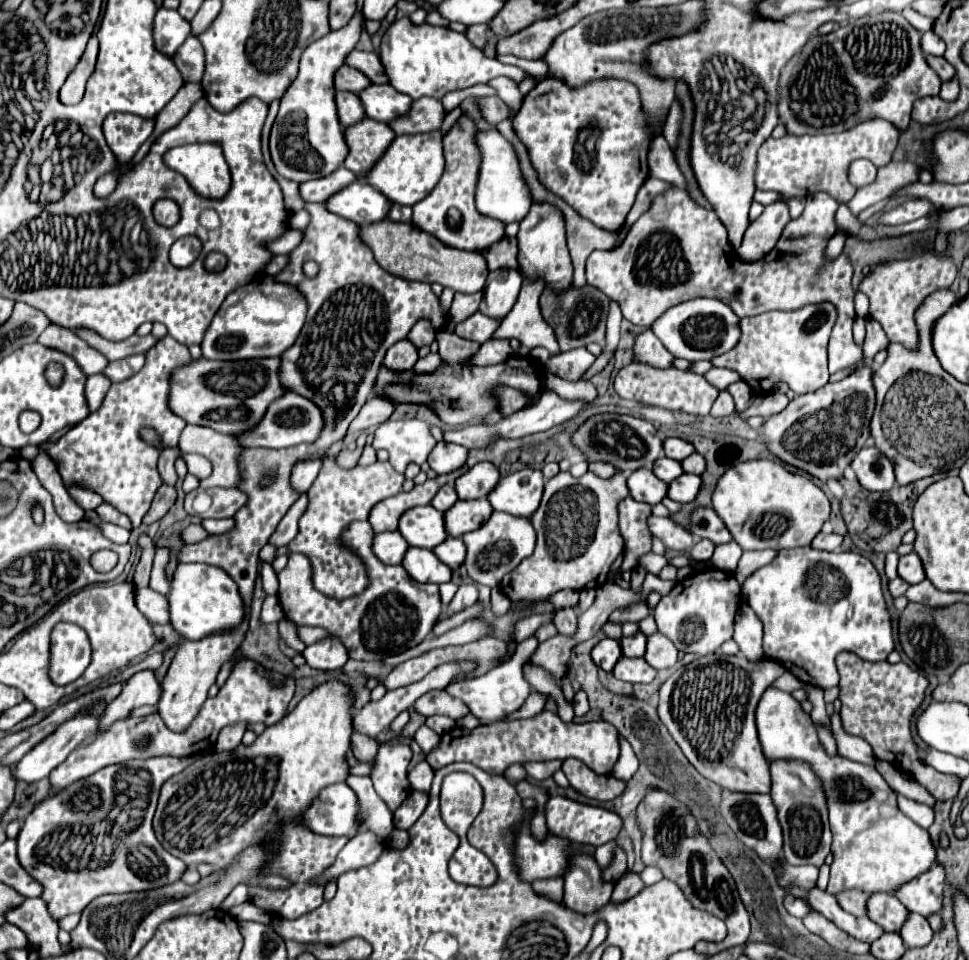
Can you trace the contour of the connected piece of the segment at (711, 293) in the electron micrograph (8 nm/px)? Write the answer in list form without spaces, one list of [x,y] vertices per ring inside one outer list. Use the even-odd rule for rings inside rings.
[[[675,187],[655,197],[651,209],[629,229],[625,241],[619,247],[605,249],[605,251],[597,249],[589,255],[587,281],[593,287],[601,289],[605,295],[609,295],[613,301],[617,301],[627,321],[635,325],[643,325],[643,327],[649,327],[665,309],[677,303],[695,299],[695,297],[719,299],[727,303],[739,317],[751,317],[751,315],[759,315],[765,311],[773,311],[773,309],[793,311],[809,303],[831,301],[837,307],[839,317],[837,317],[837,323],[833,327],[831,341],[829,341],[829,373],[841,371],[847,367],[859,367],[863,359],[863,349],[853,341],[853,333],[851,333],[851,327],[855,321],[855,309],[853,309],[855,291],[851,287],[853,267],[845,255],[837,257],[835,261],[823,263],[823,251],[827,245],[827,239],[837,231],[833,223],[837,207],[839,203],[825,191],[817,191],[809,195],[805,211],[801,213],[799,219],[793,219],[785,227],[775,249],[755,263],[745,263],[737,257],[737,253],[729,245],[727,229],[717,217],[717,213],[713,213],[713,209],[701,207],[685,191]]]

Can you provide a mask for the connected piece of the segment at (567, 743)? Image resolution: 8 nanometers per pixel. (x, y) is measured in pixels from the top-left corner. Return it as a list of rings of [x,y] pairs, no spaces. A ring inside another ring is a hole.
[[[543,711],[533,719],[503,721],[493,725],[479,725],[475,729],[455,727],[443,735],[441,745],[433,749],[425,759],[433,769],[439,769],[449,763],[467,761],[473,765],[485,765],[487,773],[503,775],[505,769],[517,761],[551,761],[577,757],[595,773],[611,773],[613,765],[619,759],[617,729],[607,721],[589,721],[589,723],[563,723],[555,713]]]

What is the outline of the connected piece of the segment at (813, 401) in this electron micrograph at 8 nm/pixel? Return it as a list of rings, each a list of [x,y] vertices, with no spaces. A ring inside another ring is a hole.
[[[859,367],[855,373],[837,383],[827,383],[817,391],[791,399],[781,413],[767,417],[761,433],[769,453],[801,471],[811,473],[823,483],[841,479],[869,437],[869,421],[875,409],[871,375],[873,371],[869,367]]]

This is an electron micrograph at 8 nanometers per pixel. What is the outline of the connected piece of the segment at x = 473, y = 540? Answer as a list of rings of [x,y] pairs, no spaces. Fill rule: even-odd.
[[[493,511],[489,521],[483,523],[477,531],[465,533],[463,541],[467,545],[465,567],[467,567],[469,577],[475,583],[481,583],[481,585],[487,585],[487,587],[497,587],[505,573],[513,571],[525,557],[529,557],[533,553],[535,531],[533,531],[533,525],[531,525],[529,519]]]

